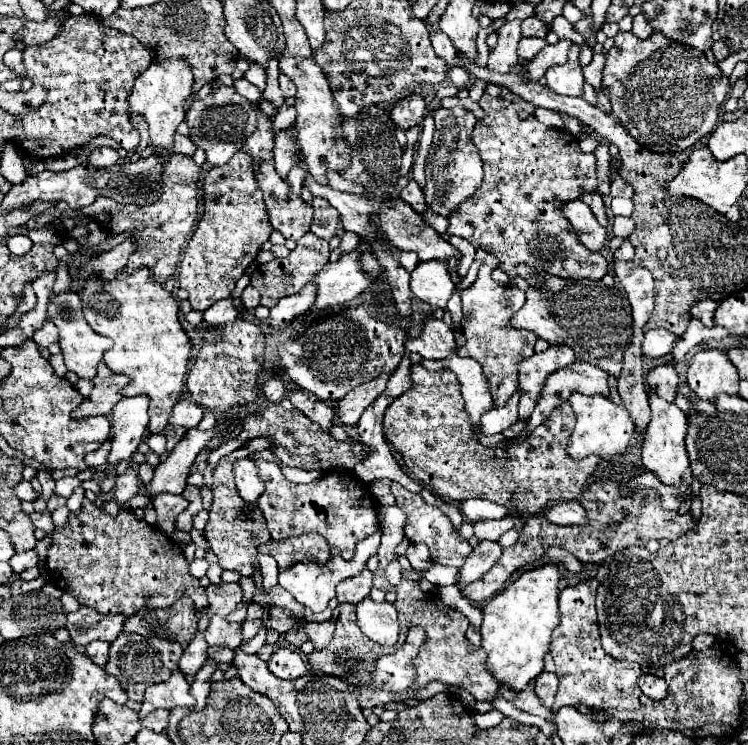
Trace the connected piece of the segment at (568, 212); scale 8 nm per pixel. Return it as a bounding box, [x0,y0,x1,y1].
[562,201,608,251]

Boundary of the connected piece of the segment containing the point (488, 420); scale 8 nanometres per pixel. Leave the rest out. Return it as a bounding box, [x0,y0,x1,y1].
[482,389,522,435]

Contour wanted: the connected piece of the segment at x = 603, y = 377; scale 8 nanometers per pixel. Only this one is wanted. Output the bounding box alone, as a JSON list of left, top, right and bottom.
[518,361,608,439]

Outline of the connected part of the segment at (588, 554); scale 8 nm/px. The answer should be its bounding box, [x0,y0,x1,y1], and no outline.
[464,481,696,603]

